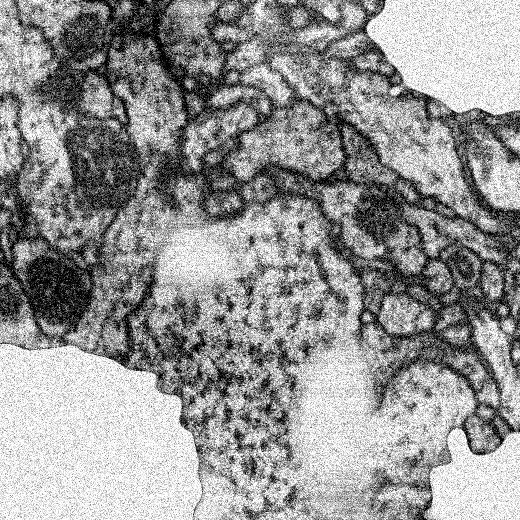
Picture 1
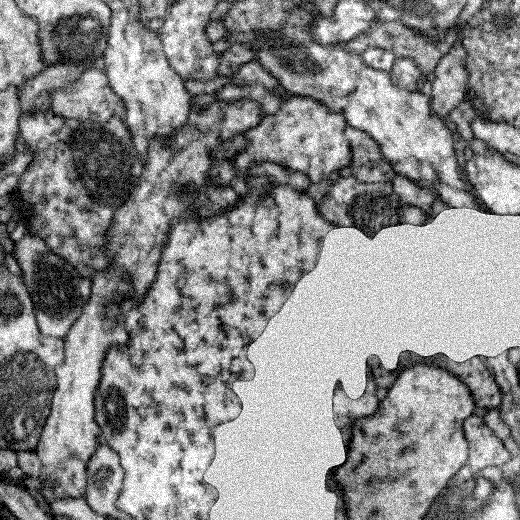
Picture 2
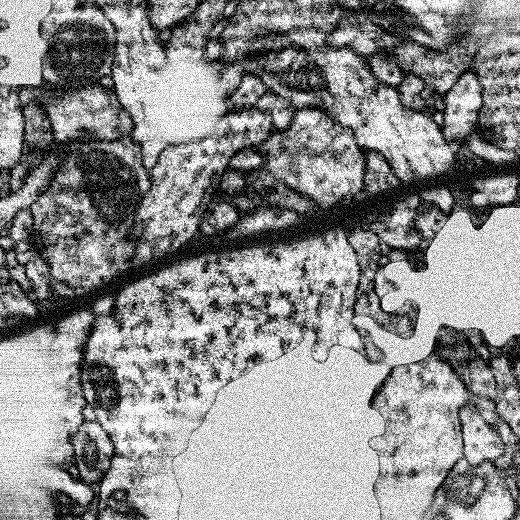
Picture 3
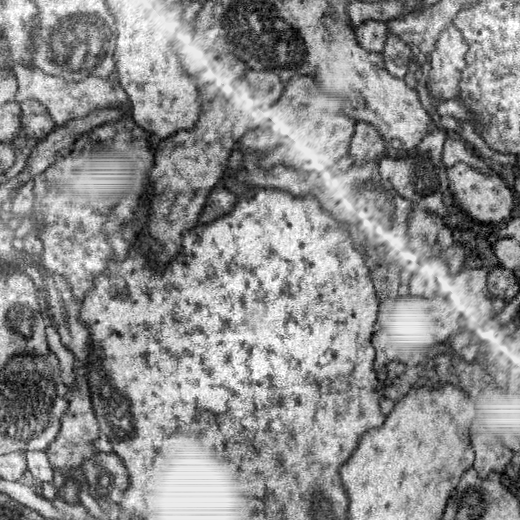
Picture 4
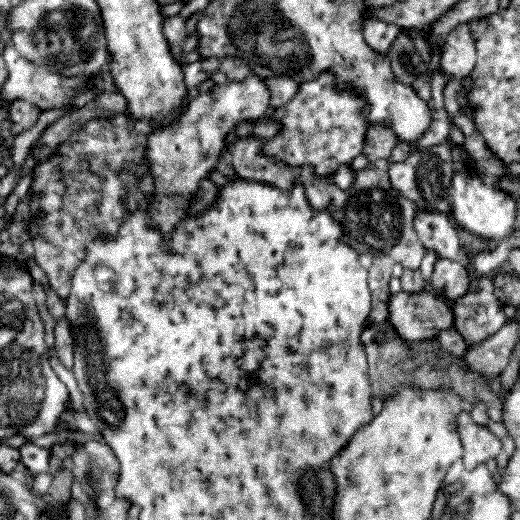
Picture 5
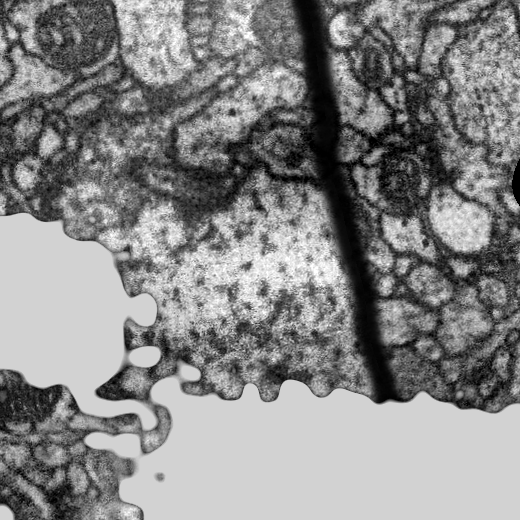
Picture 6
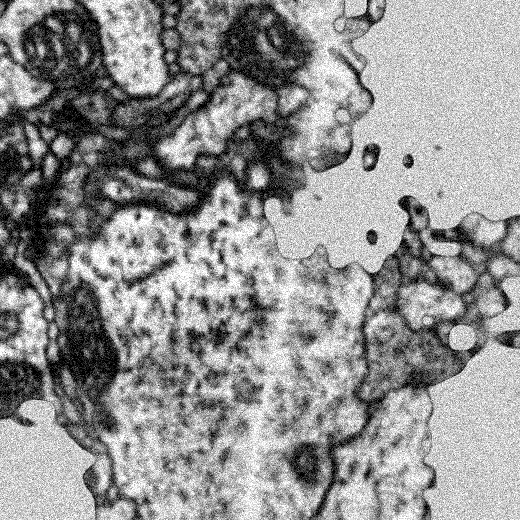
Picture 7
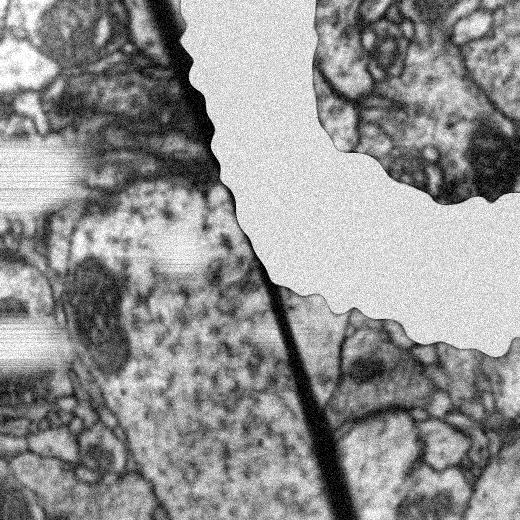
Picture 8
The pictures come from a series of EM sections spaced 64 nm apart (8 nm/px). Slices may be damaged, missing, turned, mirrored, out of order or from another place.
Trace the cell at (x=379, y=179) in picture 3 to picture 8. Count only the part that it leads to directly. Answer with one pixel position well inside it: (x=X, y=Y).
(x=375, y=144)

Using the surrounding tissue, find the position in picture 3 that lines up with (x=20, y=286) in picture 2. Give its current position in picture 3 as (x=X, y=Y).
(x=27, y=305)

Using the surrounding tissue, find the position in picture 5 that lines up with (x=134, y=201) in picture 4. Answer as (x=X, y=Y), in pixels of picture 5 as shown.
(x=125, y=194)

